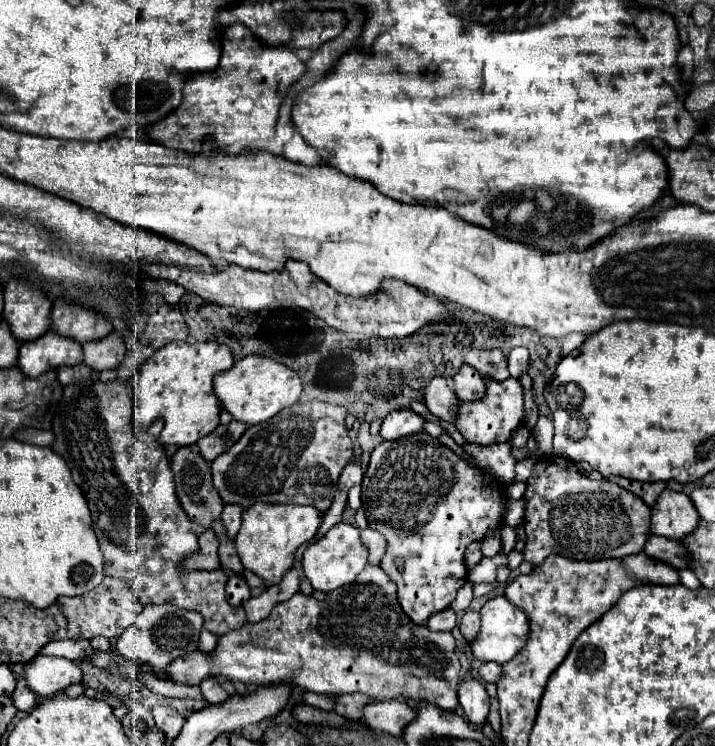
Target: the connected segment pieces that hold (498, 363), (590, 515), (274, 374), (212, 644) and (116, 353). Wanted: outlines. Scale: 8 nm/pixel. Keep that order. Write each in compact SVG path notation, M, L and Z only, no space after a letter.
M492 348L492 350L472 350L464 358L466 364L476 368L482 376L490 376L494 380L506 380L510 376L508 372L508 362L502 350Z
M548 454L542 456L540 462L540 488L534 492L534 484L526 490L526 516L524 516L524 530L526 530L526 544L524 544L524 560L532 562L534 566L542 564L546 556L560 554L572 560L600 560L600 558L624 558L628 554L642 552L650 532L650 506L644 504L642 498L636 494L620 488L610 480L592 480L584 476L576 464L564 456Z
M258 354L244 356L234 362L228 372L214 376L214 390L220 398L222 408L226 408L234 420L246 424L260 424L276 416L282 408L296 404L302 394L302 380L296 370Z
M202 630L198 650L204 652L204 654L212 654L214 648L216 648L216 642L218 642L218 636L216 636L216 634L212 634L212 632L208 632L208 630Z
M116 332L108 334L104 340L92 340L92 344L84 344L84 364L94 370L116 368L126 356L126 342Z

